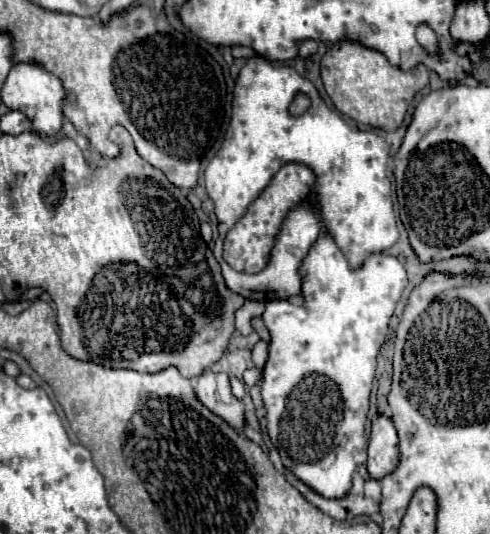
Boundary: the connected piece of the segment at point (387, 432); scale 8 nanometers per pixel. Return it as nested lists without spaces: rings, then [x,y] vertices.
[[[379,415],[371,423],[371,439],[369,439],[369,459],[367,471],[373,479],[381,479],[391,473],[399,463],[399,437],[395,425],[389,417]]]

